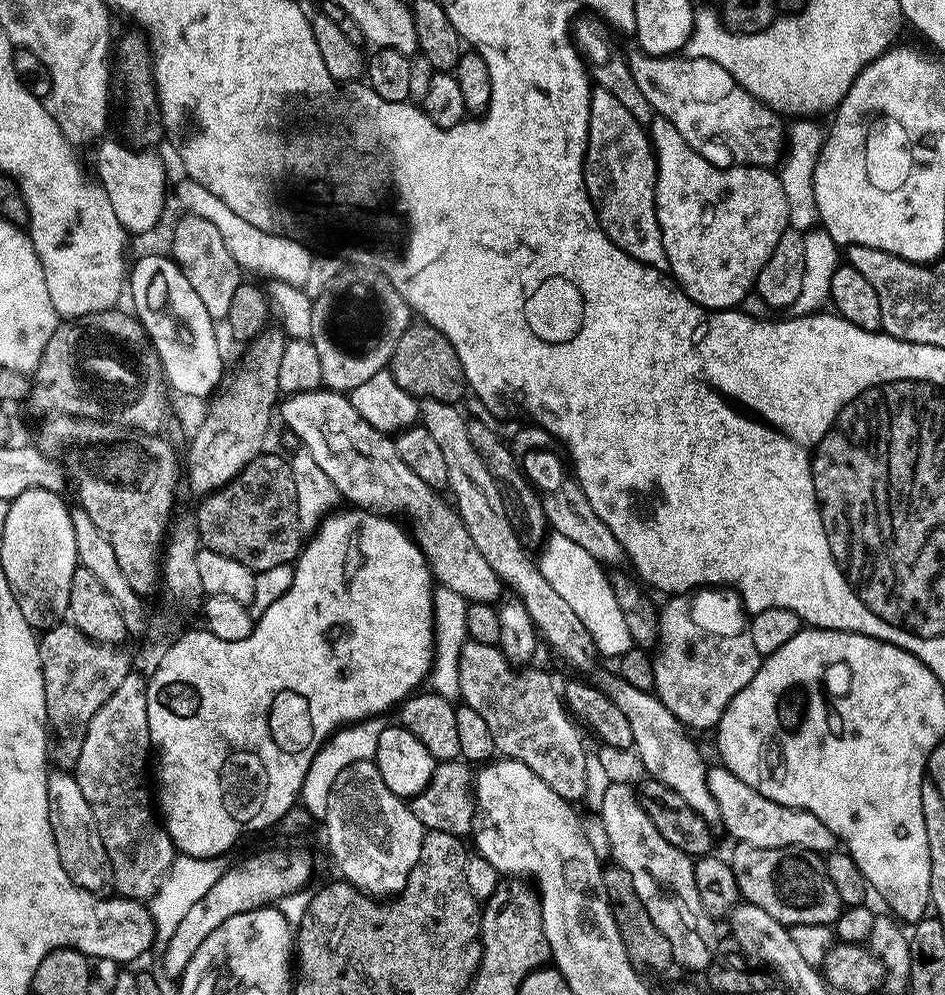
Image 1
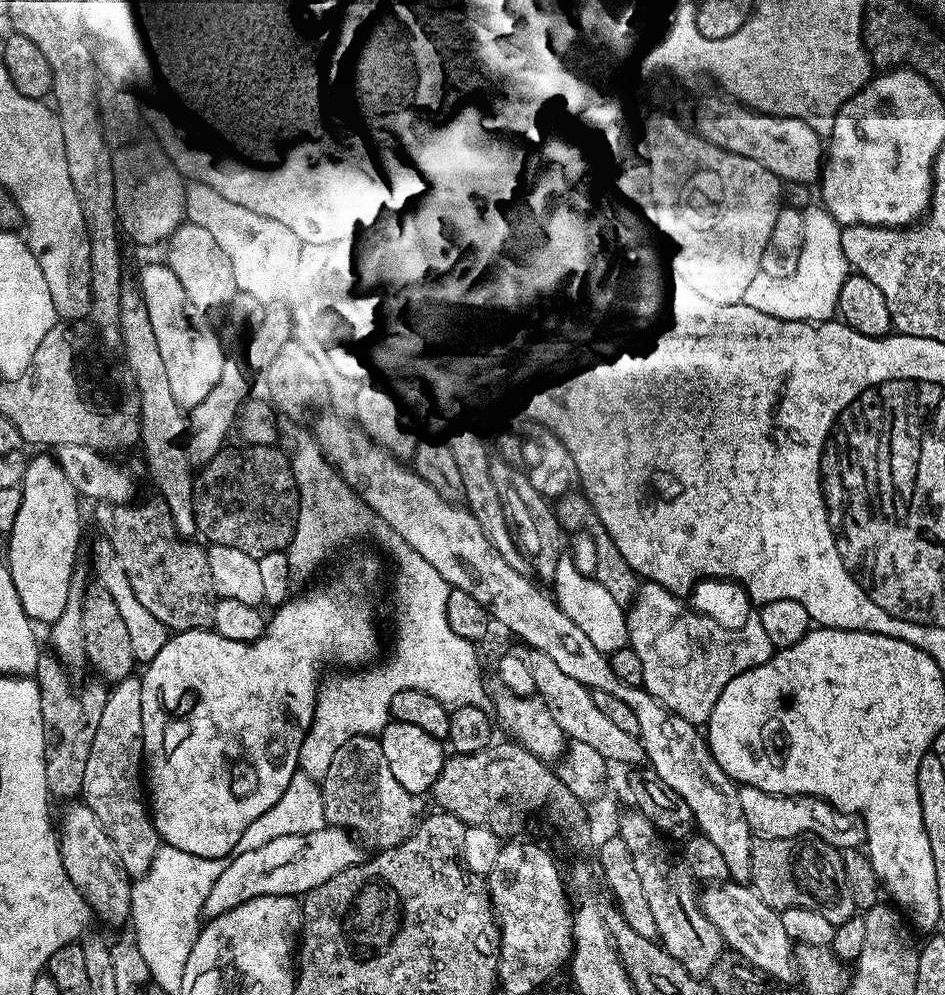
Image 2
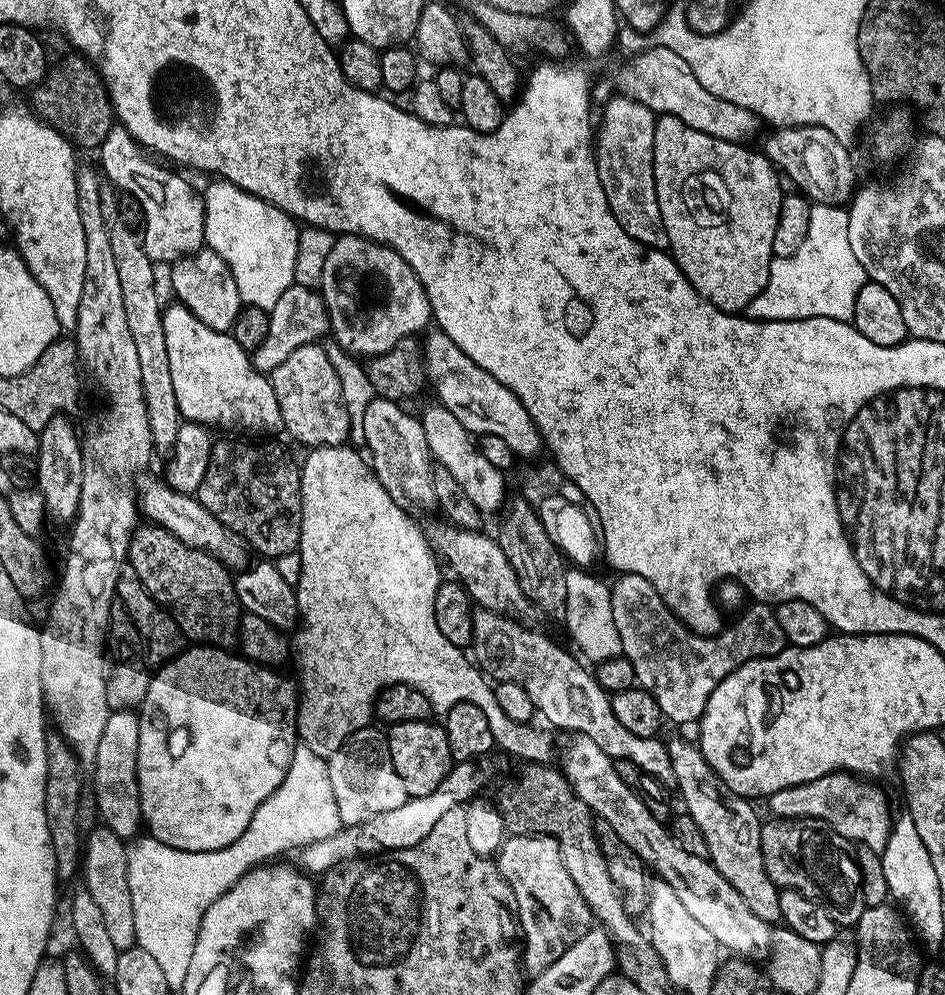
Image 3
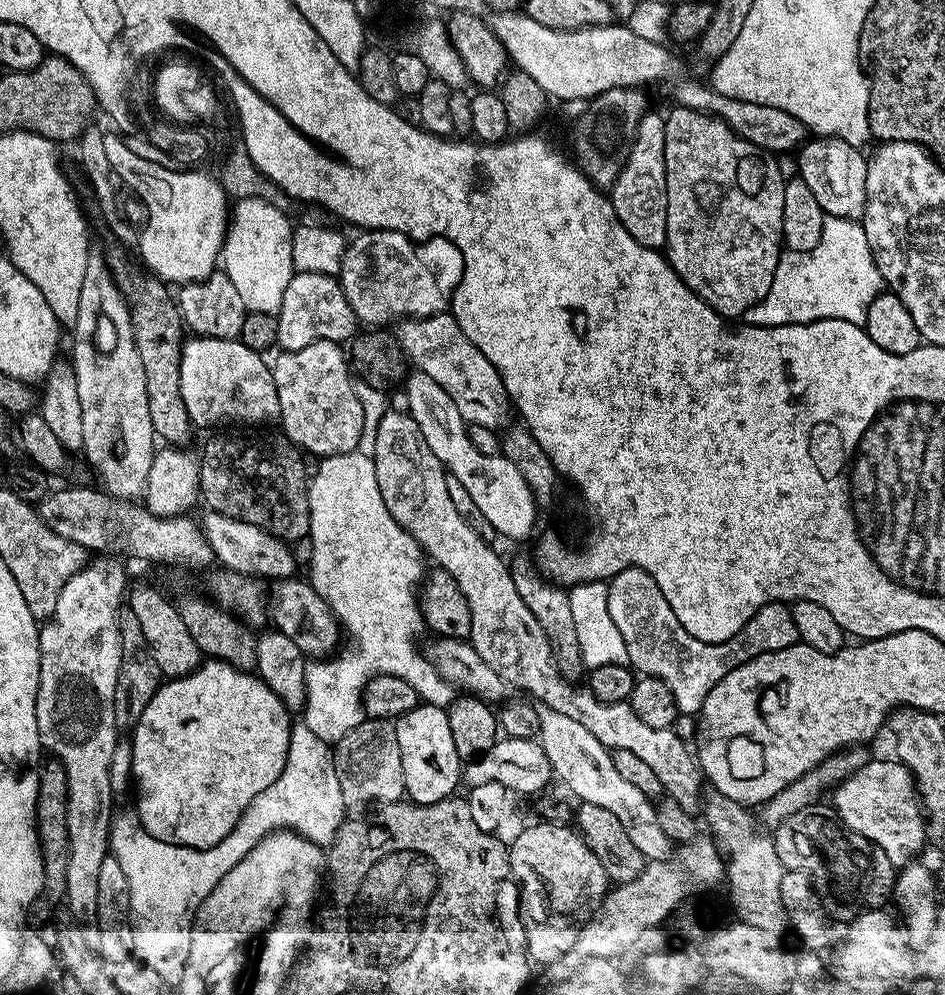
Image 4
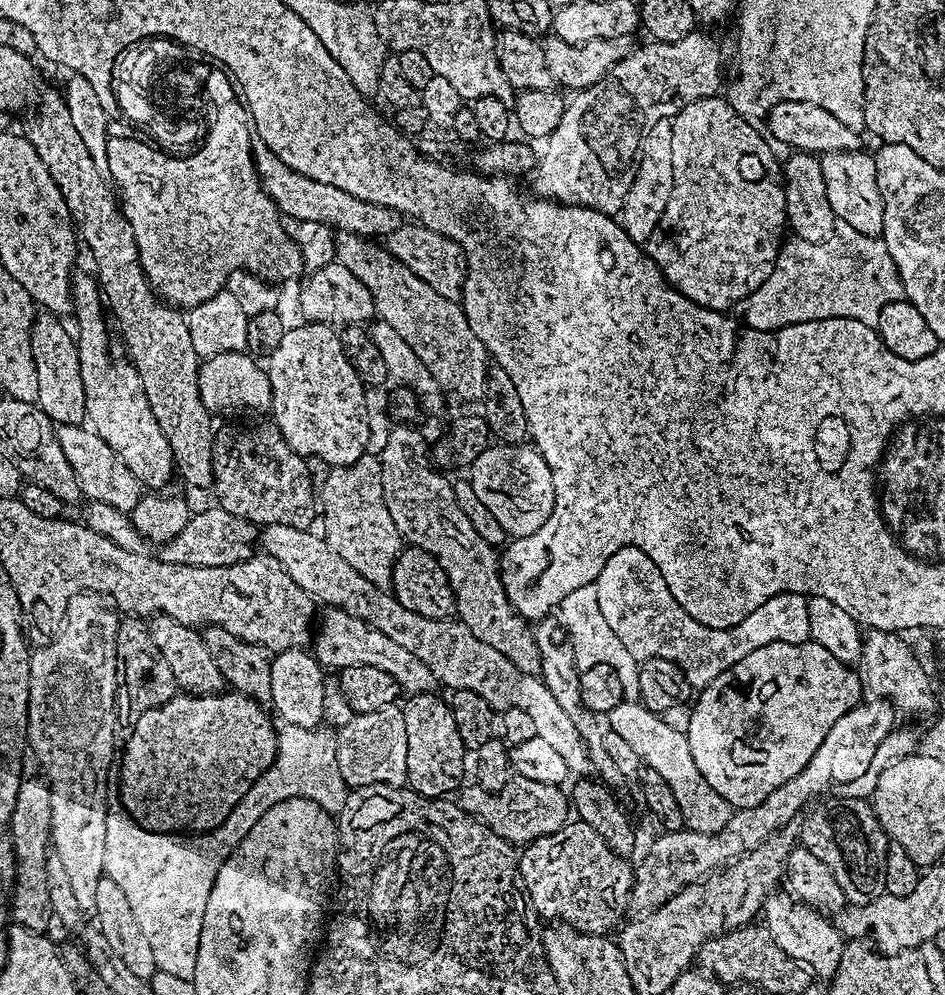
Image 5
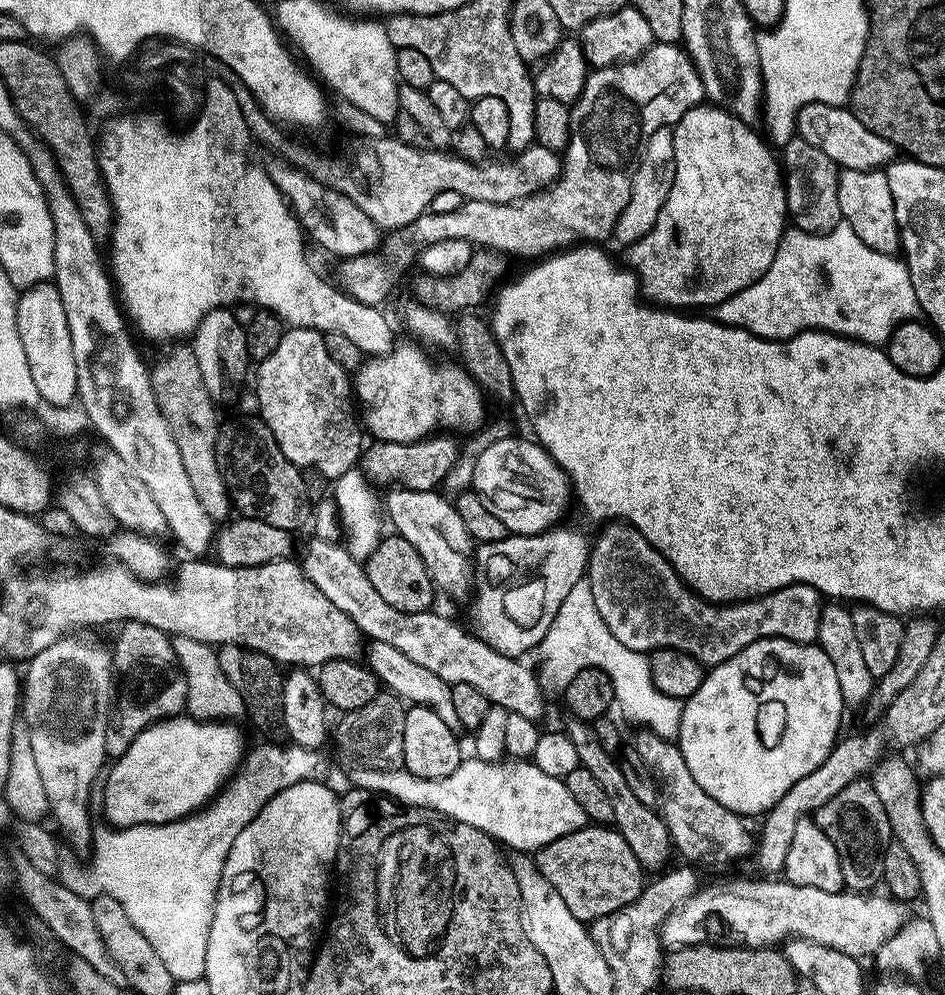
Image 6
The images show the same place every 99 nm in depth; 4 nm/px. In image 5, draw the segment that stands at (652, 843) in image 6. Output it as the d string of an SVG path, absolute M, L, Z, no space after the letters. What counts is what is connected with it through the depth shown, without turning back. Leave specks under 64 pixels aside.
M545 618L535 625L534 635L538 646L538 654L540 655L540 671L538 675L543 680L546 690L550 690L550 694L554 694L558 706L562 706L562 711L570 717L570 722L574 722L574 727L577 728L578 734L582 736L582 742L588 751L588 762L591 771L593 773L596 771L595 775L606 785L623 785L625 783L624 776L618 774L618 769L606 750L605 725L602 723L601 717L597 713L591 712L586 706L586 702L582 702L581 670L575 664L575 654L566 629L555 619Z

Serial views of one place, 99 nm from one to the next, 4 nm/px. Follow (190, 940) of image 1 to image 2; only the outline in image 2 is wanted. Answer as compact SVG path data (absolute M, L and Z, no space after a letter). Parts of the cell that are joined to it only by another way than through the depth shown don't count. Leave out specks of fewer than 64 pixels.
M330 826L310 834L274 838L274 842L263 844L258 850L239 851L232 858L234 860L225 865L218 882L210 886L210 894L206 894L204 903L204 916L221 916L234 910L234 906L242 906L242 902L250 902L250 898L259 896L300 898L305 892L322 886L322 882L330 882L330 874L326 872L326 834L330 834Z

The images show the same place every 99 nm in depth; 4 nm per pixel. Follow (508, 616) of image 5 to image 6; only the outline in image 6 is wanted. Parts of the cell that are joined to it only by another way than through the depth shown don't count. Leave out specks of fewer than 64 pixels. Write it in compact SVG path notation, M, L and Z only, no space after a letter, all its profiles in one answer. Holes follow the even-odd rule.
M396 486L386 496L386 516L392 519L395 531L422 558L422 562L432 575L432 583L448 596L456 600L464 600L474 592L474 560L470 553L474 541L469 536L462 518L458 514L455 503L451 499L439 496L439 491L423 492L403 486ZM393 491L393 492L392 492ZM469 551L469 552L468 552Z

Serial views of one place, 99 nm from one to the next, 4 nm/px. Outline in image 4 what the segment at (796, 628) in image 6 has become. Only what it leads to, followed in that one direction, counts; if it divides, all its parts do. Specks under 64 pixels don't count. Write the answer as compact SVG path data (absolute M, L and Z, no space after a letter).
M643 568L622 570L618 575L607 581L606 585L610 618L613 619L622 636L622 641L626 644L627 663L637 673L653 676L662 682L666 682L666 686L670 686L670 690L674 694L676 711L680 714L684 714L684 712L699 713L710 694L710 690L714 690L714 686L718 682L722 682L724 675L730 670L734 670L739 664L744 664L751 660L753 656L762 655L763 652L788 648L800 640L800 631L798 626L794 626L791 607L784 602L765 603L764 607L759 608L752 615L752 619L744 625L741 632L735 633L726 642L711 644L710 642L698 642L698 638L687 632L684 629L684 624L678 622L678 618L674 618L674 610L670 610L670 602L666 598L662 598L660 584L654 582L654 578L650 578L650 574L646 574L646 570Z

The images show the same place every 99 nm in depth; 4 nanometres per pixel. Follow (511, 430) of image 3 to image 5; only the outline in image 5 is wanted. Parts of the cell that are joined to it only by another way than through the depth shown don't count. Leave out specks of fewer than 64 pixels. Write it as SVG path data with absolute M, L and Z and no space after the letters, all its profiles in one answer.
M336 232L335 242L335 263L346 266L346 270L350 270L350 274L358 277L364 283L364 287L370 290L376 303L376 316L385 320L406 340L406 346L410 346L410 350L418 354L422 366L430 370L434 382L438 382L440 389L448 394L453 392L460 400L483 401L490 357L482 342L478 342L474 330L470 330L470 322L466 318L463 307L457 301L447 300L432 290L422 278L416 277L406 265L396 260L388 249L377 243L375 239L355 236L349 232Z

